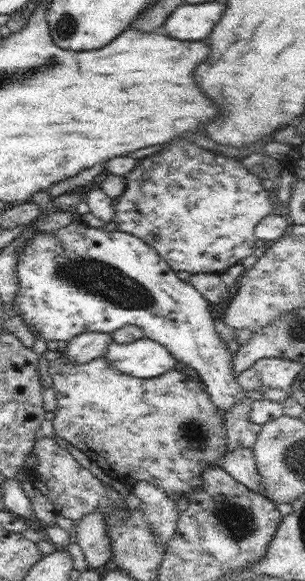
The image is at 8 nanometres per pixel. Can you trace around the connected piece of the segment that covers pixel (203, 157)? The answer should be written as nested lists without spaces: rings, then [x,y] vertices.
[[[175,140],[169,146],[165,146],[161,152],[157,152],[157,154],[153,154],[149,158],[138,160],[137,164],[135,164],[135,169],[129,172],[124,179],[126,180],[125,190],[115,200],[114,227],[123,232],[128,232],[133,236],[138,236],[144,243],[151,245],[161,255],[161,258],[166,260],[167,264],[170,264],[170,267],[176,272],[185,270],[185,272],[190,272],[191,274],[219,273],[240,263],[250,254],[254,254],[253,250],[257,239],[254,235],[255,227],[262,218],[265,218],[273,210],[273,204],[269,199],[269,191],[261,185],[259,177],[254,176],[249,170],[244,168],[241,161],[237,162],[237,160],[231,160],[231,157],[219,156],[219,154],[215,156],[213,152],[199,148],[197,144],[193,144],[189,140]]]

